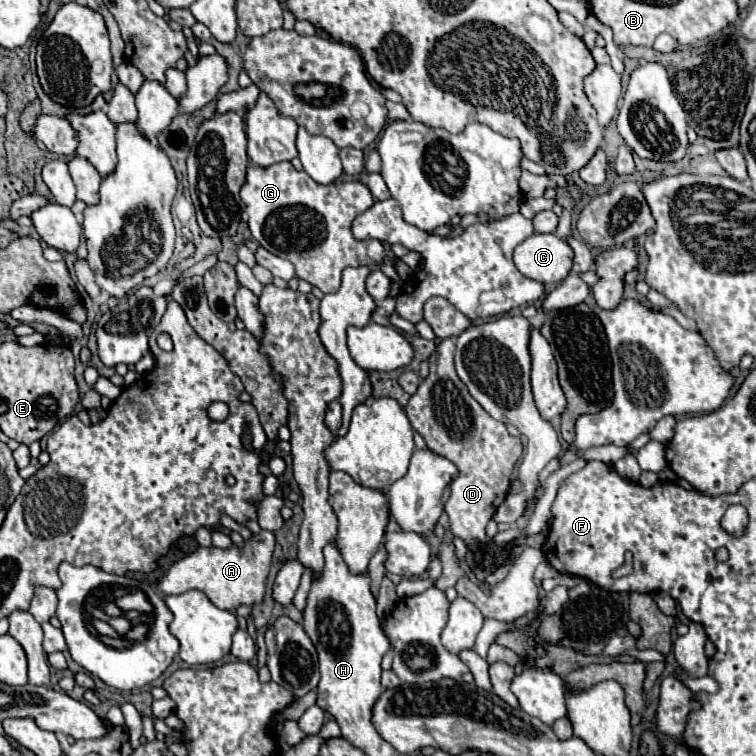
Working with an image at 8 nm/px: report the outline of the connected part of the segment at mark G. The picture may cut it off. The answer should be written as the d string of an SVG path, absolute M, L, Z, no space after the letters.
M292 162L272 166L248 164L240 198L246 206L248 228L254 240L272 254L290 260L296 268L296 278L310 282L324 294L340 288L346 266L376 268L386 256L380 240L358 242L350 232L352 220L374 204L368 186L360 180L318 184L304 170L296 170Z

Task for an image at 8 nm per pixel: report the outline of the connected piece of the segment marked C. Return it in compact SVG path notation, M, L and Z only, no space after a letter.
M532 234L514 250L516 268L538 282L562 282L572 268L572 248L556 234Z

